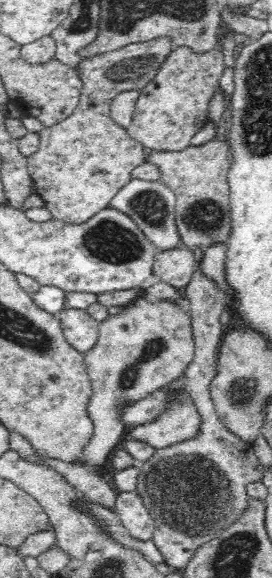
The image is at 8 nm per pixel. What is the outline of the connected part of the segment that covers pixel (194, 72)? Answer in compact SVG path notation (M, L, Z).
M178 47L167 57L150 80L139 91L135 106L135 117L126 132L153 151L181 151L191 145L192 137L209 118L209 104L219 89L220 77L224 72L222 50L194 53L187 47Z

